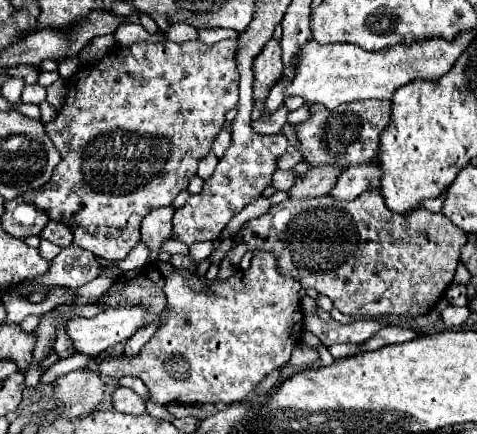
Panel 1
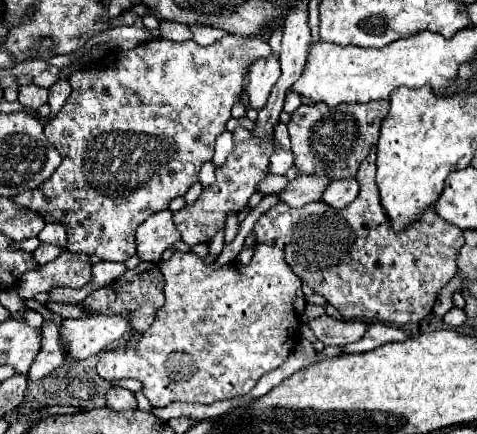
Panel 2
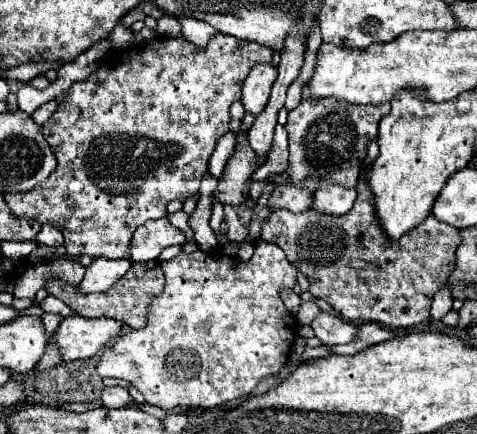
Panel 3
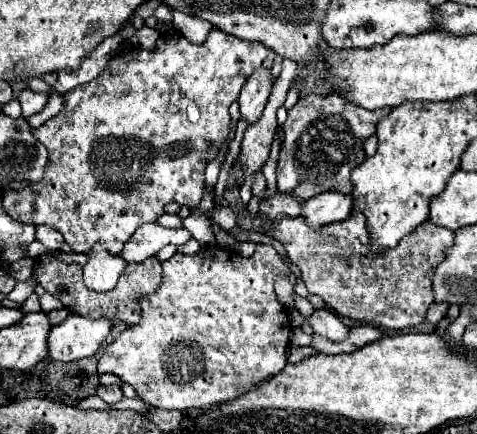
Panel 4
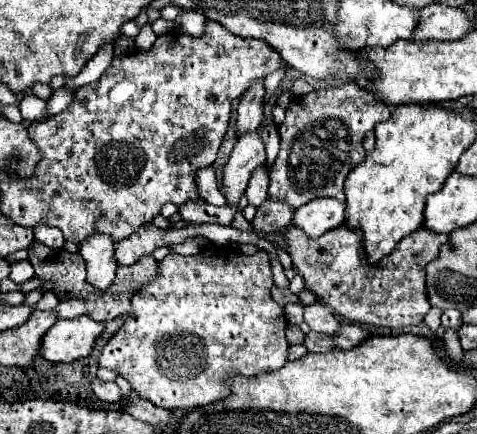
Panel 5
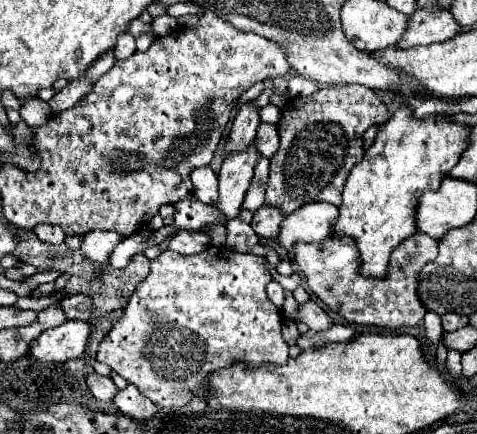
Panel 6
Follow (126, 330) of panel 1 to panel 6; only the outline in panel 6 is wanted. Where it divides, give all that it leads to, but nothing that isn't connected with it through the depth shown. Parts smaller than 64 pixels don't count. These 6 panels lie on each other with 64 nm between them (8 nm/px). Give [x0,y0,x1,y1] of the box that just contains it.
[30,320,92,364]

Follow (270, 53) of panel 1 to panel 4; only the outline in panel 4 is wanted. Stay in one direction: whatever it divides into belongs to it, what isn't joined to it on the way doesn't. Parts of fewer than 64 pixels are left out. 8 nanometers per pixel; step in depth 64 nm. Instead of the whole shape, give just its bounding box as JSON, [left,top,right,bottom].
[238,70,272,126]

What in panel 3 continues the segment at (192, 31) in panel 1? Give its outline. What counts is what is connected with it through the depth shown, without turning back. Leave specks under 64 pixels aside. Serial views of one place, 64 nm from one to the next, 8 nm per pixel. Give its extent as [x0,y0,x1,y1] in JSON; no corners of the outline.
[156,16,182,38]

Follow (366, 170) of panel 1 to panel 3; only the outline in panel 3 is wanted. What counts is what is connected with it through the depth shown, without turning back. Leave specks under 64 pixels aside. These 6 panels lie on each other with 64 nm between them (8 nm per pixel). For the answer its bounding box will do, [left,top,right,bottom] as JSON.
[310,186,356,216]

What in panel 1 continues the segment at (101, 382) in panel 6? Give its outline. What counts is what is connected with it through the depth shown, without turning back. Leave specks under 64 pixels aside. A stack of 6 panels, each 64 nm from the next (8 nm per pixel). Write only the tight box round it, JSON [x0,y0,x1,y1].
[112,388,146,414]

